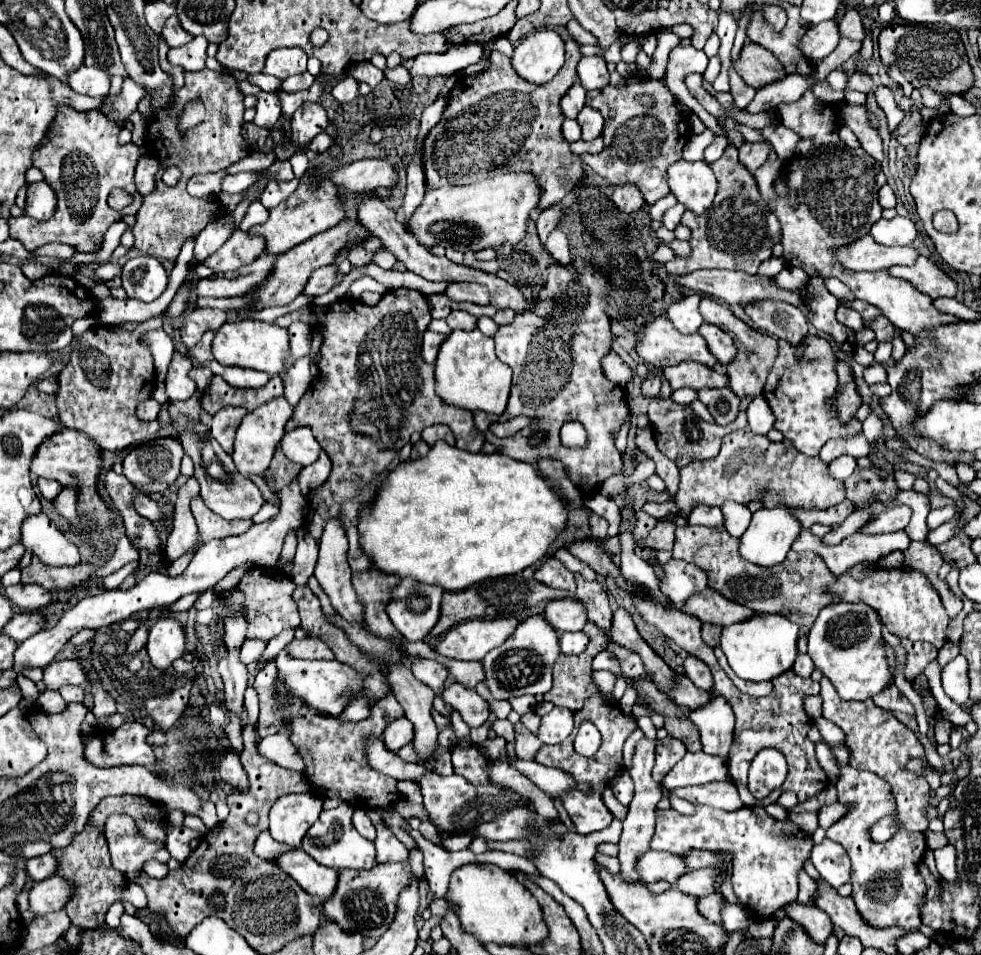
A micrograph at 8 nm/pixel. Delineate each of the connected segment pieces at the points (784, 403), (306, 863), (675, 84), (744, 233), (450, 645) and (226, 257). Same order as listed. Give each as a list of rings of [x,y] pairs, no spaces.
[[[807,336],[807,350],[801,362],[795,358],[795,346],[787,346],[787,342],[779,340],[779,356],[767,376],[763,396],[775,414],[773,428],[791,440],[793,448],[805,456],[817,456],[829,438],[853,436],[861,432],[857,418],[849,424],[841,424],[837,412],[825,404],[825,398],[831,398],[837,390],[837,374],[833,370],[835,362],[831,344],[819,336]]]
[[[303,850],[287,852],[279,860],[275,860],[275,864],[279,868],[283,868],[287,874],[291,874],[295,878],[295,882],[299,882],[299,886],[305,892],[309,892],[315,898],[315,902],[319,902],[319,904],[327,902],[337,888],[339,870],[319,866]]]
[[[675,46],[669,52],[669,64],[667,64],[667,88],[669,92],[681,102],[685,104],[689,110],[695,112],[707,128],[713,132],[723,134],[726,133],[716,123],[716,118],[707,112],[687,90],[685,86],[685,76],[699,72],[703,74],[707,68],[707,56],[703,50],[695,50],[693,46]]]
[[[729,146],[725,154],[711,164],[711,168],[719,184],[713,206],[703,216],[695,216],[687,210],[681,218],[681,224],[691,228],[691,256],[675,256],[671,262],[665,264],[665,268],[669,274],[677,276],[699,268],[725,268],[755,274],[759,264],[771,256],[773,242],[779,240],[779,222],[771,214],[769,204],[763,202],[755,178],[747,170],[743,170],[743,166],[739,166],[735,148]]]
[[[521,618],[467,620],[453,626],[435,652],[453,660],[483,660],[487,652],[501,646],[517,628]]]
[[[235,230],[231,238],[205,260],[205,266],[215,270],[217,274],[231,272],[231,270],[239,270],[245,264],[255,262],[263,252],[265,252],[263,238],[251,236],[249,232],[243,230]]]

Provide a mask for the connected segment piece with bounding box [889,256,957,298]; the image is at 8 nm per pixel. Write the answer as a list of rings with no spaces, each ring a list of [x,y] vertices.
[[[919,256],[913,266],[889,268],[889,274],[909,280],[917,290],[921,290],[929,298],[939,298],[939,296],[953,298],[957,294],[957,282],[953,278],[949,278],[943,270],[939,270],[925,256]]]

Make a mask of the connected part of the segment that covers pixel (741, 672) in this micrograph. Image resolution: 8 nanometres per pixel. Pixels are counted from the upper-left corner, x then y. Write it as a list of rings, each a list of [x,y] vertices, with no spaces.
[[[757,612],[751,618],[723,626],[721,630],[721,650],[725,652],[733,672],[751,682],[765,682],[783,672],[787,672],[797,658],[797,632],[799,626],[783,618],[781,614]]]

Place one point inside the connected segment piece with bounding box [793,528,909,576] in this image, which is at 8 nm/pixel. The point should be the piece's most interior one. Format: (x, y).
(859, 547)

